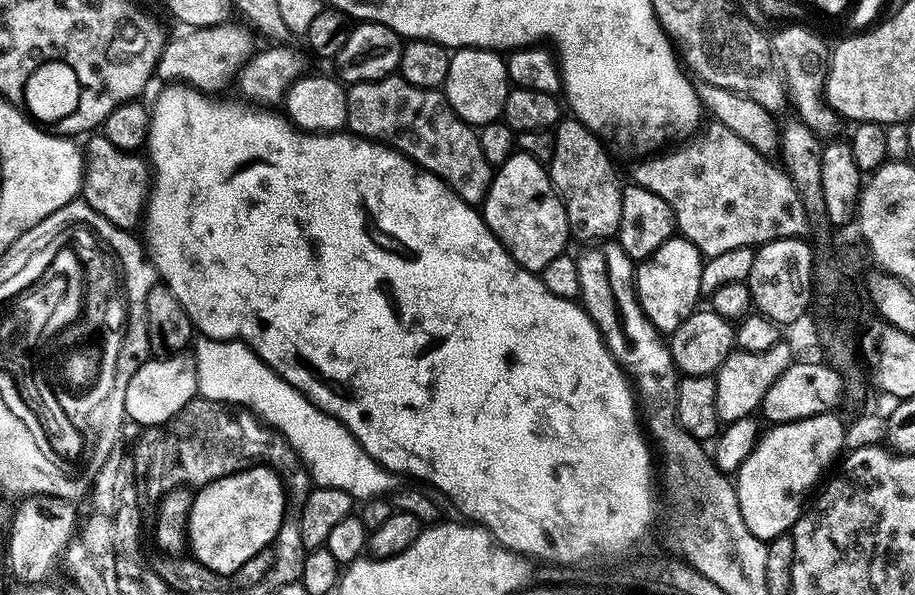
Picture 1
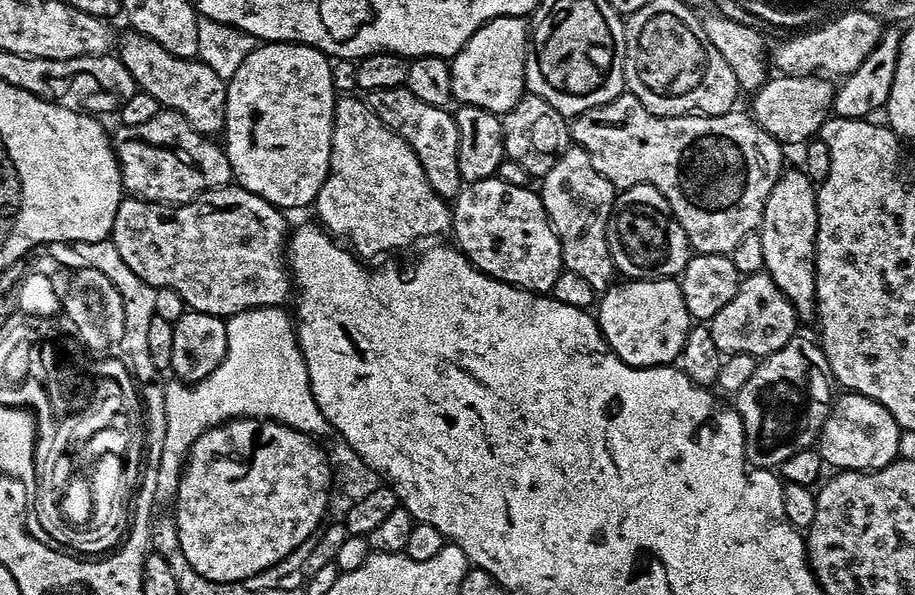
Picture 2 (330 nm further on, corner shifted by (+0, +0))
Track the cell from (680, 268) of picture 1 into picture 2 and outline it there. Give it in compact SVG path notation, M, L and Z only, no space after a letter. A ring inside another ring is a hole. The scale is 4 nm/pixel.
M679 279L628 280L621 288L615 288L605 291L598 304L600 331L613 354L631 368L671 365L679 357L688 329L694 323L686 310L686 298L682 298Z

